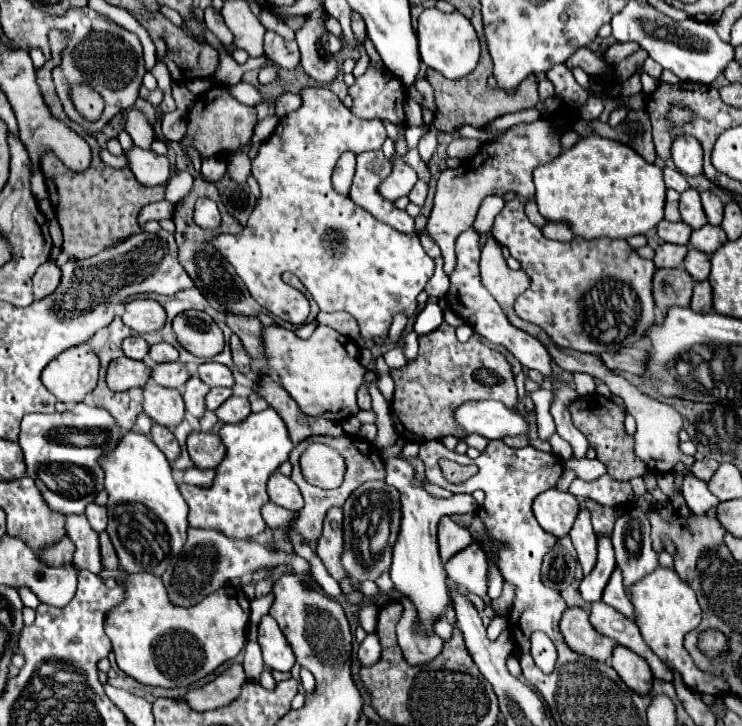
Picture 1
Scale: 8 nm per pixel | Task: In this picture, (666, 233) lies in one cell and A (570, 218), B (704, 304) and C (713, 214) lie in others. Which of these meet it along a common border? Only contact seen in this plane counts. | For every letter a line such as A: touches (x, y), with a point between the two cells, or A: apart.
A: touches (658, 224)
B: apart
C: apart

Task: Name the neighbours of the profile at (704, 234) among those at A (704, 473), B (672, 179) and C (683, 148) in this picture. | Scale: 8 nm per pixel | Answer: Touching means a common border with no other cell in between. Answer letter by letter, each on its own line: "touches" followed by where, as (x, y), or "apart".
A: apart
B: apart
C: apart

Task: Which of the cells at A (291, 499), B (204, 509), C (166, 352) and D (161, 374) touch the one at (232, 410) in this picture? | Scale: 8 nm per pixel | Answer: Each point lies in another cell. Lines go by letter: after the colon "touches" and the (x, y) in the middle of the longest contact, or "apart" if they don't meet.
A: apart
B: touches (239, 421)
C: apart
D: apart

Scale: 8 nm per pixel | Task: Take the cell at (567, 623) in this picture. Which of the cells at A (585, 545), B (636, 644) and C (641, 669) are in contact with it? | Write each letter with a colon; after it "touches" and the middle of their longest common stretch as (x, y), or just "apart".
A: apart
B: touches (599, 631)
C: touches (612, 652)

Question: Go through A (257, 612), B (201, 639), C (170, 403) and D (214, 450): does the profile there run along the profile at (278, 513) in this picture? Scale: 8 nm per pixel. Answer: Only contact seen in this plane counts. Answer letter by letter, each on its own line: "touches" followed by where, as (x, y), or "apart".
A: apart
B: apart
C: apart
D: apart

